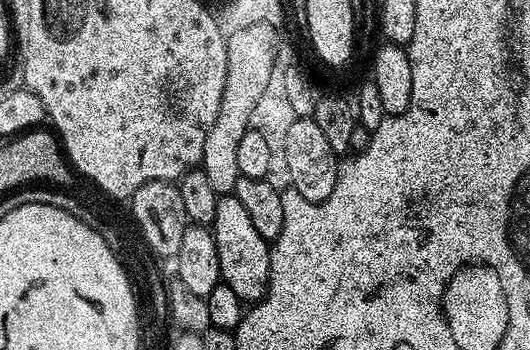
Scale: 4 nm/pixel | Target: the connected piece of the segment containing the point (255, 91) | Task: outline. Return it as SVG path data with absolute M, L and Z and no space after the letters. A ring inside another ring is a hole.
M253 22L248 28L238 29L237 32L227 36L226 89L222 89L218 117L214 117L214 125L206 137L206 149L202 149L199 166L199 170L206 173L206 178L219 196L233 194L236 183L240 179L238 141L242 141L242 133L246 133L251 128L251 113L254 105L269 84L278 46L276 34L278 34L277 28L270 24Z

